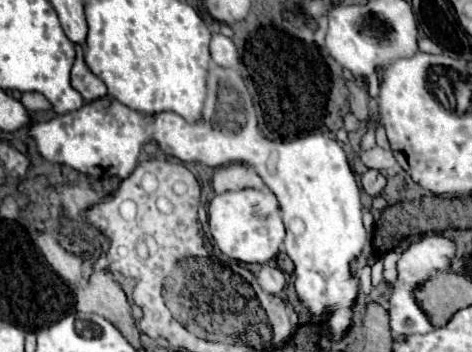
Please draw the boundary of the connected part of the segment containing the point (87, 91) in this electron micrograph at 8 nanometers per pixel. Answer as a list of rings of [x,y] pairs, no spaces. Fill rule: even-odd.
[[[75,44],[76,60],[72,66],[72,88],[80,92],[80,96],[90,102],[106,96],[106,86],[104,82],[90,72],[90,68],[84,62],[84,50],[80,44]]]

